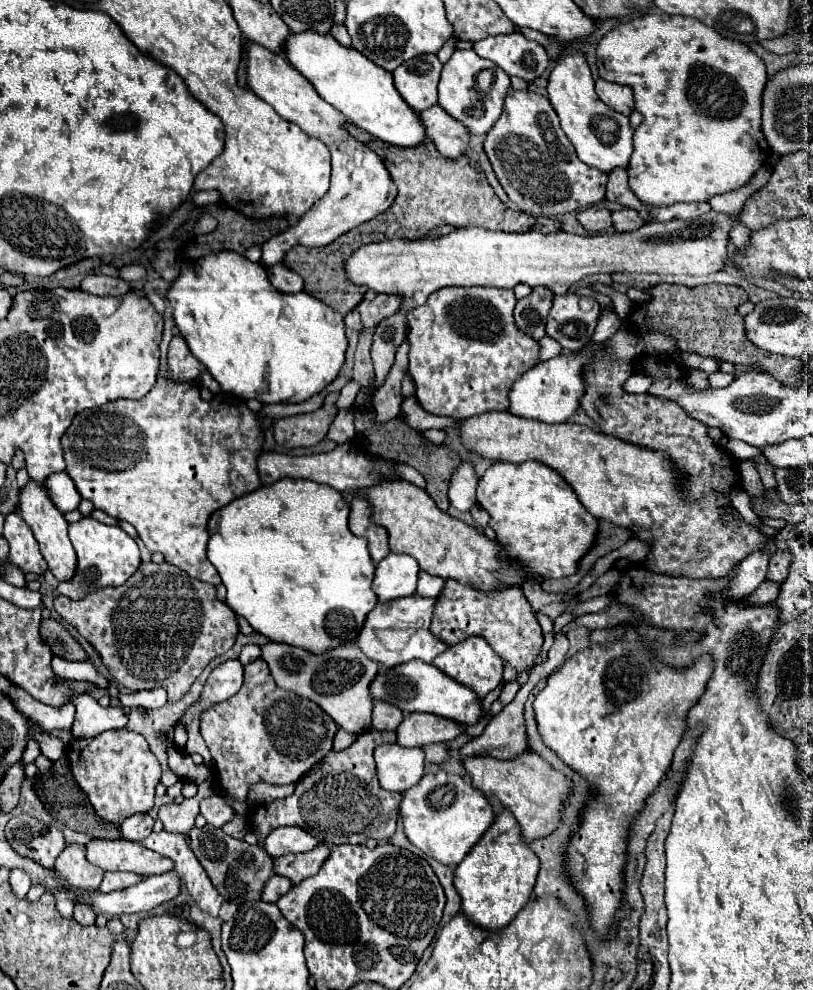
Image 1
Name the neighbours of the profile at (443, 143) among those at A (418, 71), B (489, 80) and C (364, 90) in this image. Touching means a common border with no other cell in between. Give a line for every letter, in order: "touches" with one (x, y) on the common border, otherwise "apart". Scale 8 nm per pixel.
A: touches (428, 107)
B: touches (455, 119)
C: touches (422, 126)

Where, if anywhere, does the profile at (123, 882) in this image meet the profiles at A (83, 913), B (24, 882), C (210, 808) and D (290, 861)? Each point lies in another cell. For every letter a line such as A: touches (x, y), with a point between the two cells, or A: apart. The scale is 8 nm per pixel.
A: apart
B: apart
C: apart
D: apart

